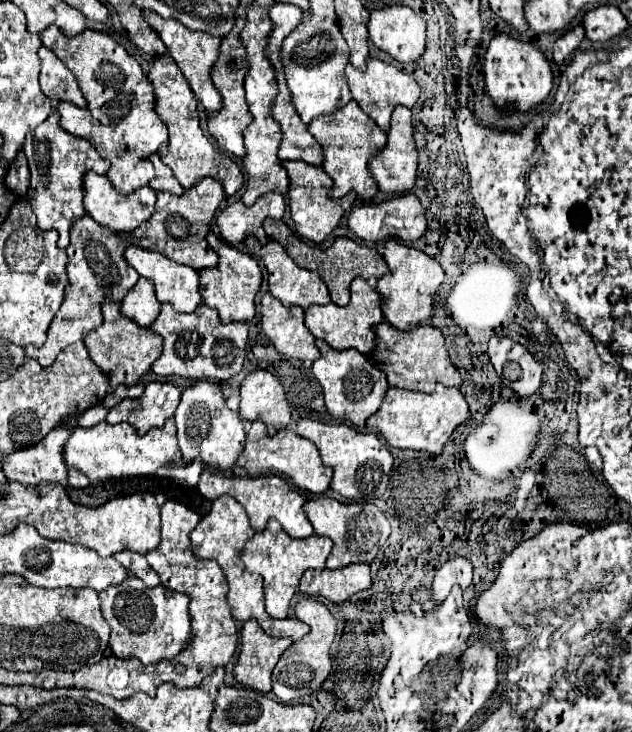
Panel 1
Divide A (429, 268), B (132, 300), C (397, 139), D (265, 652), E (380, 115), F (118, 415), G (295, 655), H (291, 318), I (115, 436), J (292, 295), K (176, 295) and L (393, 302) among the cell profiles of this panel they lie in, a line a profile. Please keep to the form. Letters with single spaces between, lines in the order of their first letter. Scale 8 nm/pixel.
A L
B
C
D
E
F
G
H
I
J
K

